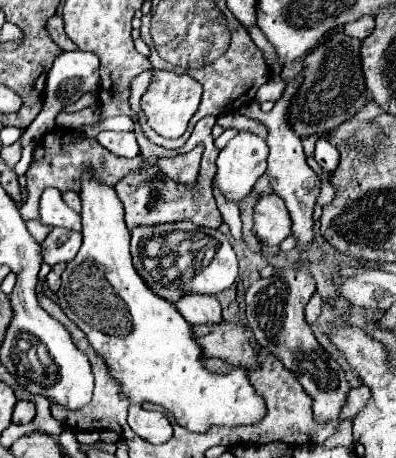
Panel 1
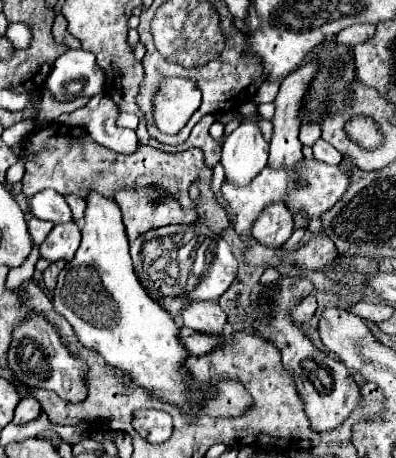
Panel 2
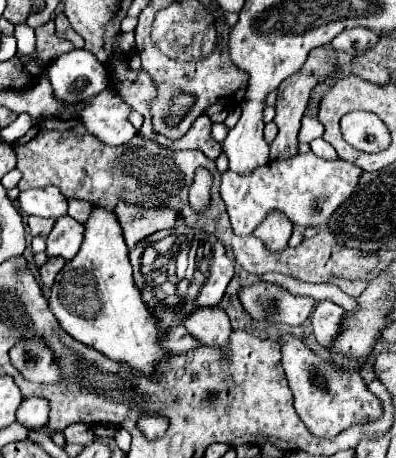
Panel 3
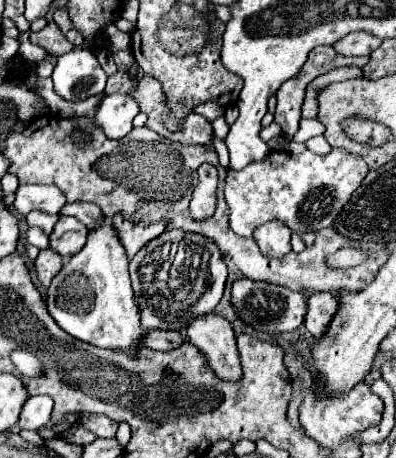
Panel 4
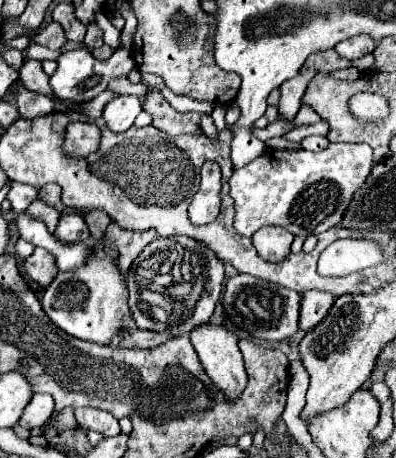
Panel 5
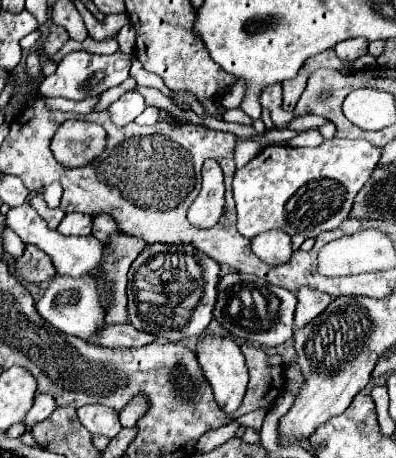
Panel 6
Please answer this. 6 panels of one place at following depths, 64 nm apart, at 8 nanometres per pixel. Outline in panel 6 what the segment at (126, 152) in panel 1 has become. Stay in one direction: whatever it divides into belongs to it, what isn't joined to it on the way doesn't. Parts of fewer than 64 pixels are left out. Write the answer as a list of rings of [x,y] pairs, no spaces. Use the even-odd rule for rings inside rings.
[[[130,90],[126,92],[124,96],[120,96],[110,108],[110,116],[112,116],[112,122],[116,126],[126,126],[128,122],[132,122],[138,114],[142,114],[142,110],[146,108],[144,104],[144,96],[136,90]]]

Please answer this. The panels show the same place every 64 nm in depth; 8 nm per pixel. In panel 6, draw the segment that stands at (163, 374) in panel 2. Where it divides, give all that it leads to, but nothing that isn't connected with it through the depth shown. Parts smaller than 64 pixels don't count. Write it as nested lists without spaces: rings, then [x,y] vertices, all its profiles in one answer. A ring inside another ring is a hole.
[[[96,274],[82,280],[70,276],[56,276],[56,280],[52,280],[42,300],[36,302],[36,310],[46,322],[62,330],[64,334],[72,334],[88,340],[104,326],[104,304],[96,290]]]

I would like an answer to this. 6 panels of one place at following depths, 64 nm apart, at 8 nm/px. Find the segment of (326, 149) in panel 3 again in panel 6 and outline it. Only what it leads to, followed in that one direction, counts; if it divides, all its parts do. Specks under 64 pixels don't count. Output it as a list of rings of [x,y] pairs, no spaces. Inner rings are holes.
[[[310,128],[310,130],[298,132],[294,138],[288,140],[288,144],[290,146],[318,146],[322,140],[324,140],[322,134],[316,128]]]

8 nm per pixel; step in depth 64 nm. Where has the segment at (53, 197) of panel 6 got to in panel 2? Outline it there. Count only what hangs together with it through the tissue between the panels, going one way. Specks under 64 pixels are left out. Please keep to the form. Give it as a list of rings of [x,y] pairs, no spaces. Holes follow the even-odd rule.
[[[68,196],[66,202],[68,202],[70,210],[72,210],[72,218],[74,218],[76,222],[82,220],[82,218],[84,218],[84,210],[86,210],[86,200],[76,198],[76,196]]]

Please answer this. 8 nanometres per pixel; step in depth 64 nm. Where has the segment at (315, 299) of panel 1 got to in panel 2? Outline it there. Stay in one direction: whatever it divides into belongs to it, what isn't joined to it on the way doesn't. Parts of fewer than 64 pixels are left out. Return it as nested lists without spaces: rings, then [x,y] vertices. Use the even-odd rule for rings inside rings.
[[[314,294],[306,296],[304,300],[300,300],[298,304],[294,304],[294,306],[290,308],[290,316],[292,316],[292,320],[294,320],[296,324],[308,322],[308,320],[314,316],[314,312],[316,312],[316,296],[314,296]]]

